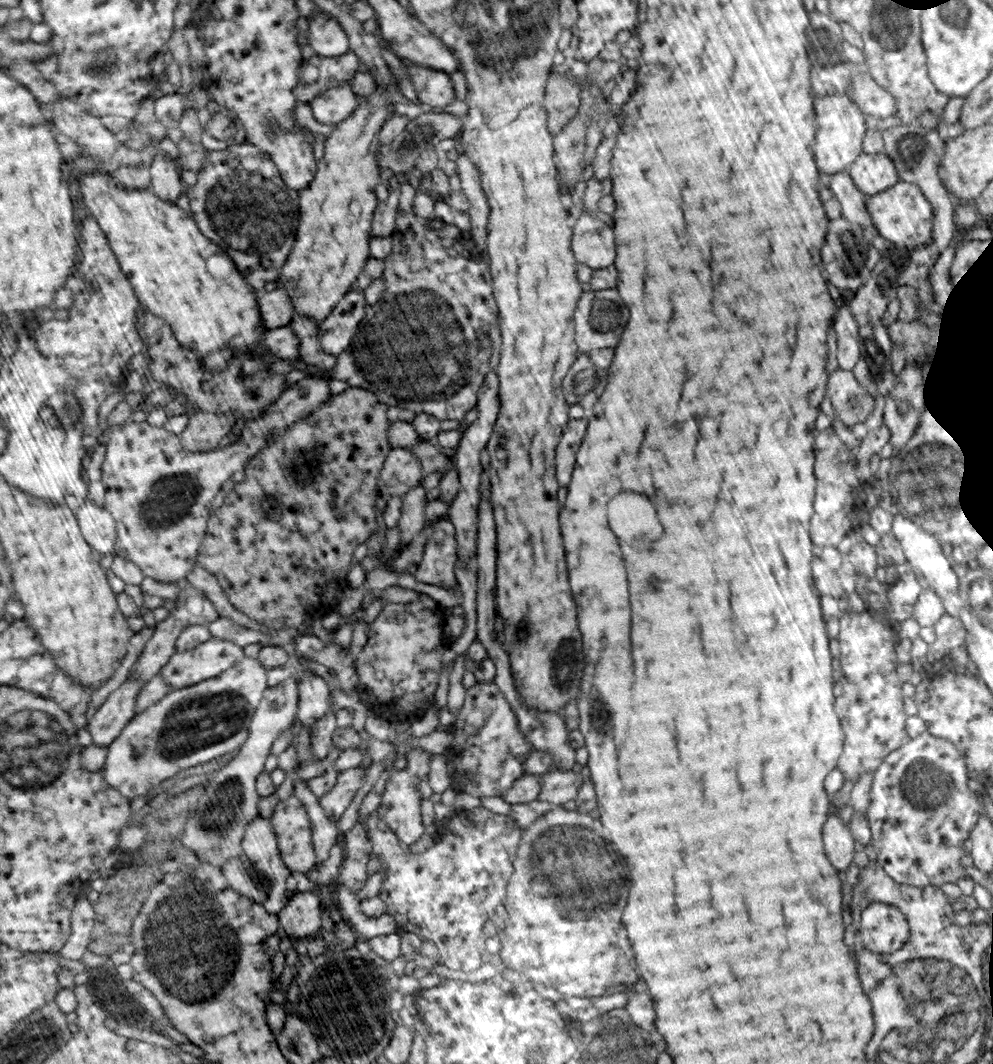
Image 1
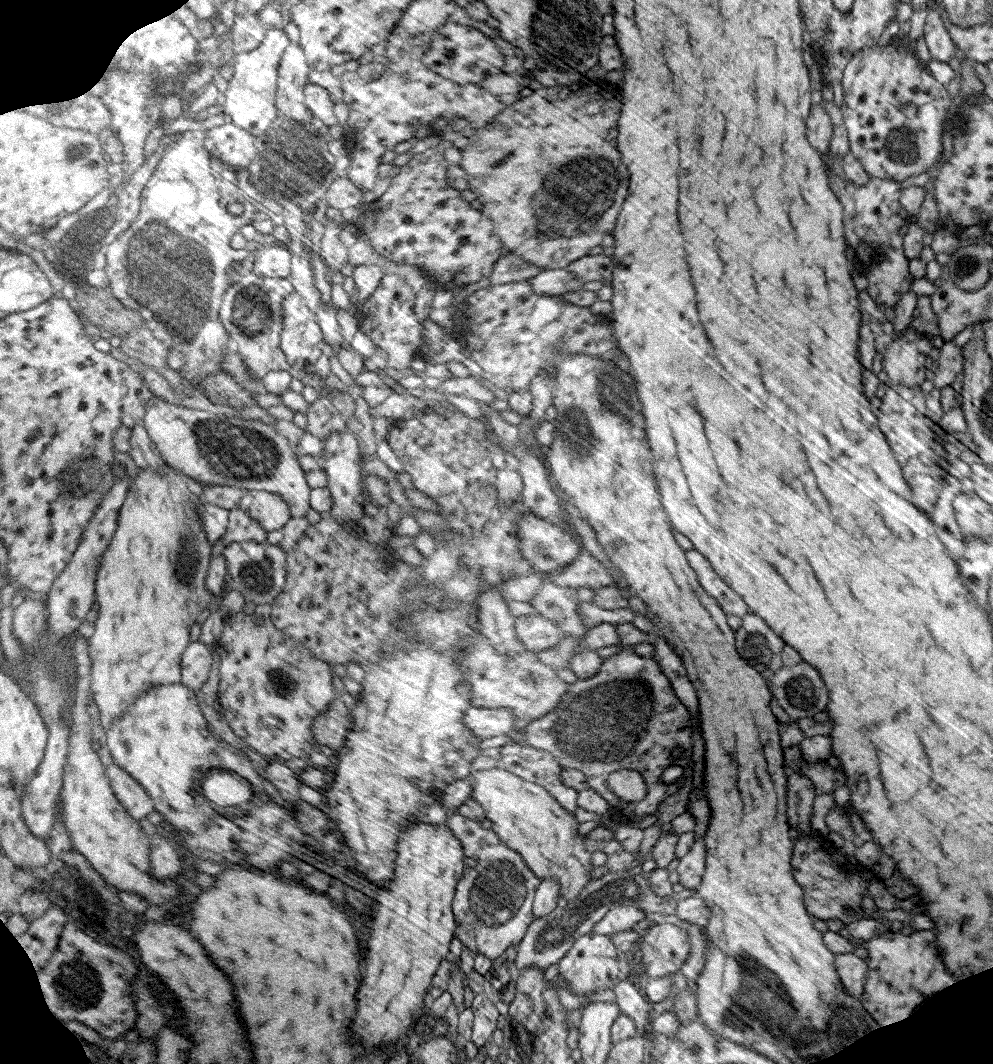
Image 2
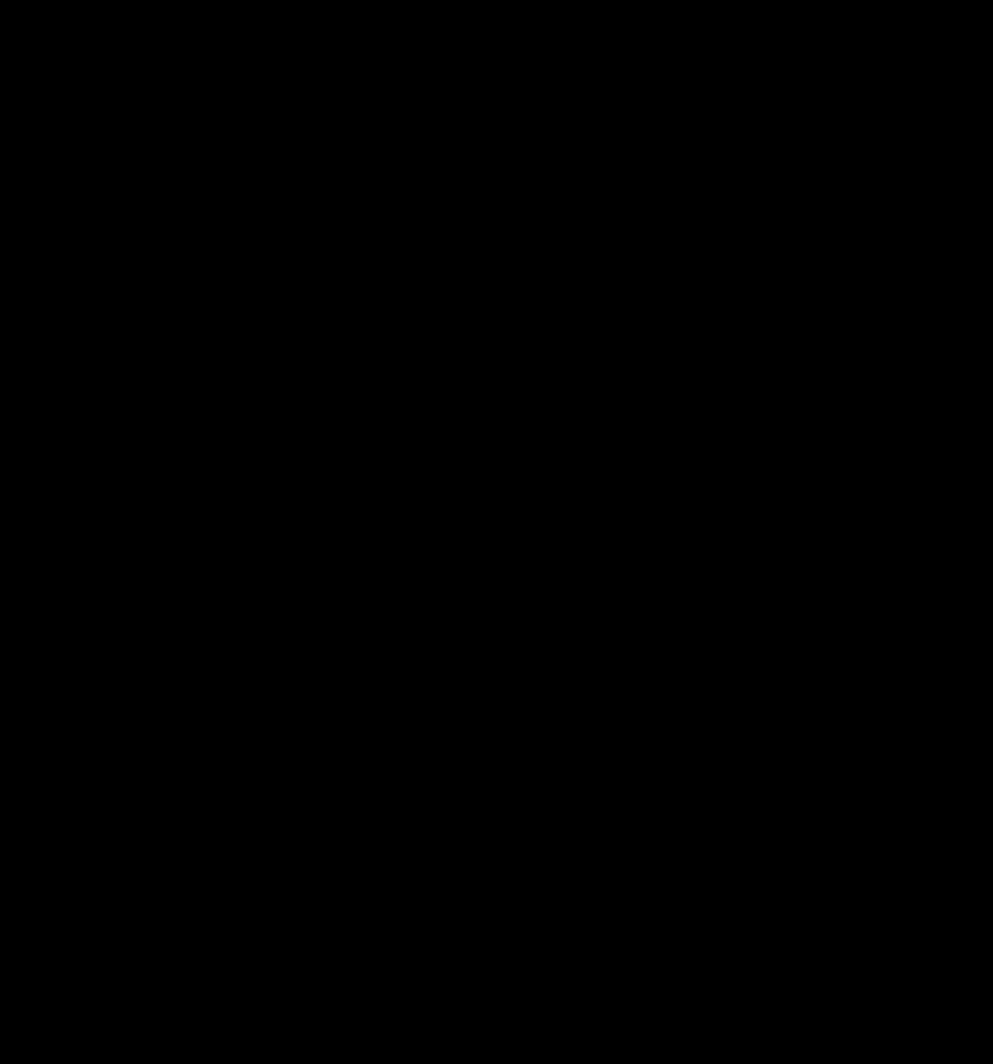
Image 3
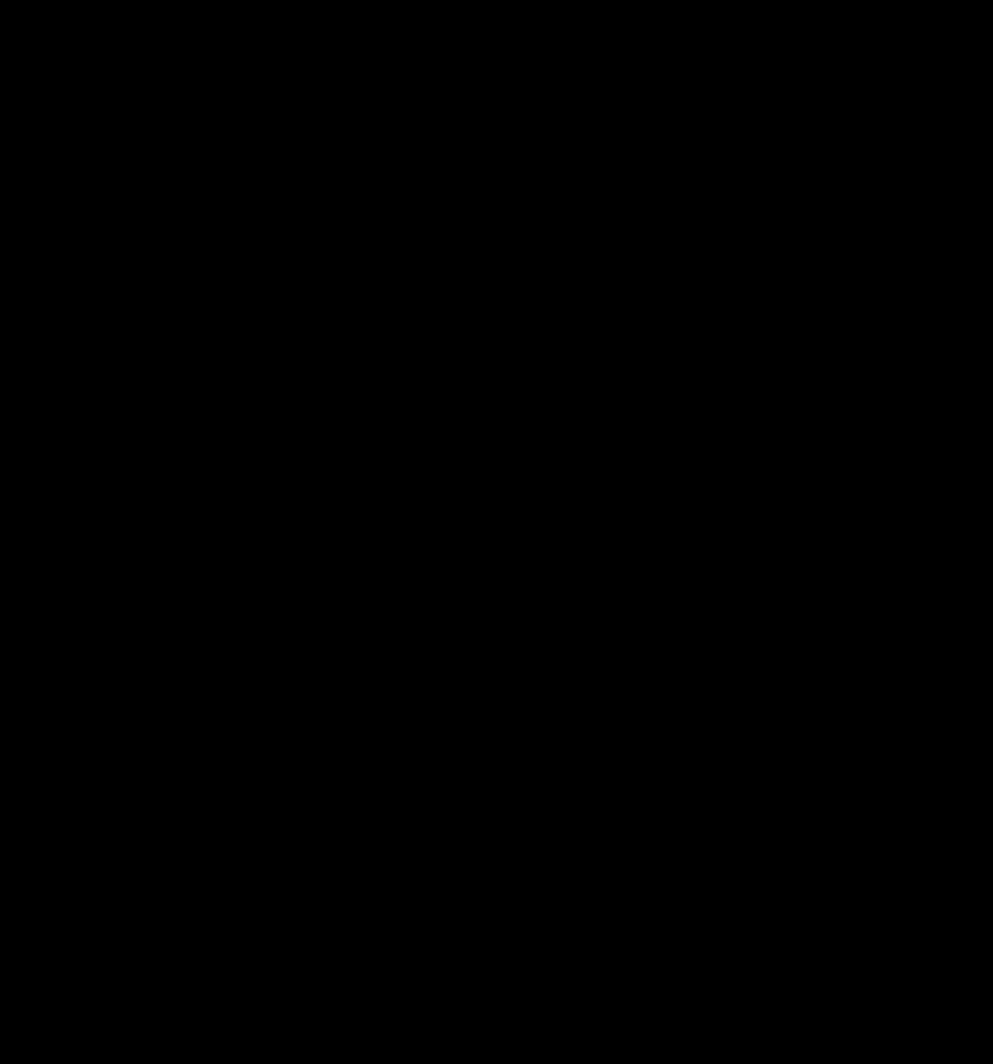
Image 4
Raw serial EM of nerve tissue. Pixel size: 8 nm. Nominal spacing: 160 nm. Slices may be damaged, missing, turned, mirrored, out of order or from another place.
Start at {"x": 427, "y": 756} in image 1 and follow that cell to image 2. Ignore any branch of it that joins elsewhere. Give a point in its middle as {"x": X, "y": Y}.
{"x": 386, "y": 314}

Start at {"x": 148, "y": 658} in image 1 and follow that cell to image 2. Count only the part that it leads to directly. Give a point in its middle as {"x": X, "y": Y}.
{"x": 260, "y": 571}

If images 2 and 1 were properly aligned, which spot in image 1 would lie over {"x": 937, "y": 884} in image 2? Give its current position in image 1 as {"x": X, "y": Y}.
{"x": 673, "y": 79}

